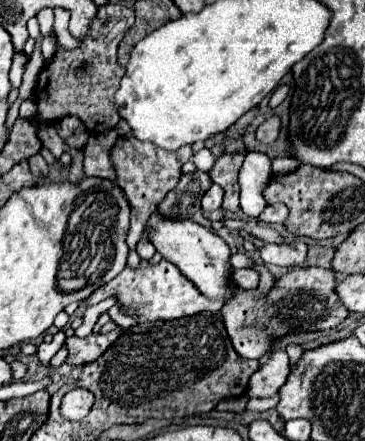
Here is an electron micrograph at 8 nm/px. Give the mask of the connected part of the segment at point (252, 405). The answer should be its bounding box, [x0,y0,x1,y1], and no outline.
[247,394,279,412]

